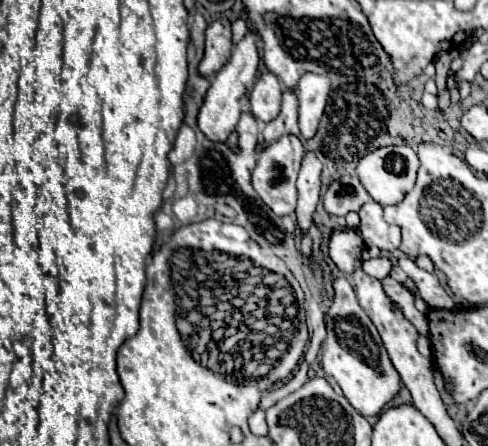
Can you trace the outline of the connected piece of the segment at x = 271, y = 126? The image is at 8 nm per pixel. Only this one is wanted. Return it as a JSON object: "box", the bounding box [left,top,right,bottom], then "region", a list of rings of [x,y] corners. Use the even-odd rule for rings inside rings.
{"box":[258,89,298,149],"region":[[[284,89],[282,93],[282,109],[274,121],[270,121],[264,129],[264,141],[258,143],[258,149],[262,149],[266,143],[278,139],[278,135],[284,135],[286,131],[298,135],[298,95],[292,89]]]}

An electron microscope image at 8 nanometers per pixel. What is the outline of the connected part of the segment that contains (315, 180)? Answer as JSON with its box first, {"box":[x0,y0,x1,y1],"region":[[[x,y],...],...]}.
{"box":[296,151,322,231],"region":[[[308,151],[306,159],[302,161],[302,171],[298,175],[300,197],[296,207],[296,221],[302,231],[306,231],[308,225],[312,223],[312,213],[320,199],[320,169],[322,169],[322,163],[318,163],[316,155]]]}

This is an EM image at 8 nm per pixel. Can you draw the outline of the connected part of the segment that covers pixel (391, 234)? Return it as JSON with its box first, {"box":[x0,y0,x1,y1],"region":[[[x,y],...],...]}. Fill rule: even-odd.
{"box":[360,201,400,251],"region":[[[368,201],[362,205],[360,213],[360,231],[368,245],[376,245],[384,251],[396,251],[400,247],[400,227],[388,225],[382,217],[382,205]]]}

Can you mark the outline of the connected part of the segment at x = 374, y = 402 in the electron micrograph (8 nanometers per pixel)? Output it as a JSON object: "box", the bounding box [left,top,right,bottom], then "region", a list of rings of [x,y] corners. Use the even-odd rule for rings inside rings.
{"box":[322,277,400,417],"region":[[[340,277],[332,283],[334,297],[330,311],[326,315],[328,337],[324,341],[322,367],[328,375],[332,375],[348,397],[350,405],[364,417],[376,417],[386,407],[386,403],[400,389],[400,375],[392,367],[388,353],[382,345],[382,339],[376,331],[376,325],[360,307],[354,287],[348,279]]]}

